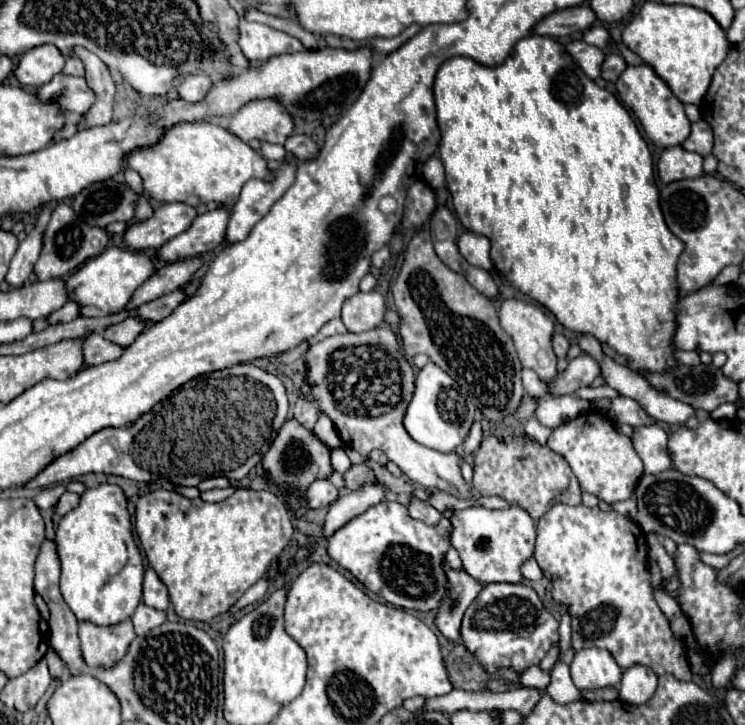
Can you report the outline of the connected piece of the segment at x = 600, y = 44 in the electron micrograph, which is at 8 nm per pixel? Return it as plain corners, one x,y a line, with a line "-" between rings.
592,26
584,32
582,38
586,44
592,44
596,48
606,48
606,40
608,40
608,30
604,26

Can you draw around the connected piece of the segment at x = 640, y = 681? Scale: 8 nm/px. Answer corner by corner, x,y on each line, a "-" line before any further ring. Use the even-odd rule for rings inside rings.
632,666
622,676
618,698
622,698
622,702
632,706
646,704
654,696
656,684
658,684
658,676
650,668

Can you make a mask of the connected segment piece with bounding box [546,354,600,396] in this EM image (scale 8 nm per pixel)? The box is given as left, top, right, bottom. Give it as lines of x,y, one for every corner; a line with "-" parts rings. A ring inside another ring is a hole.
582,354
574,360
570,360
568,368
558,372
556,378
548,380
548,392
552,396
566,396
566,394
574,394
578,388
582,386
590,386
592,380
600,374
600,366
598,362
588,356
588,354

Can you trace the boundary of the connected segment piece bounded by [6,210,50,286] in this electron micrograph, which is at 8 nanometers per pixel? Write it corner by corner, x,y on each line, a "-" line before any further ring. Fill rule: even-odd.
42,210
34,230
20,242
20,246
10,262
10,270
6,274
6,280
10,286
22,286
28,280
28,276
32,274
32,268
42,252
44,228
46,228
48,220
50,220
50,210

